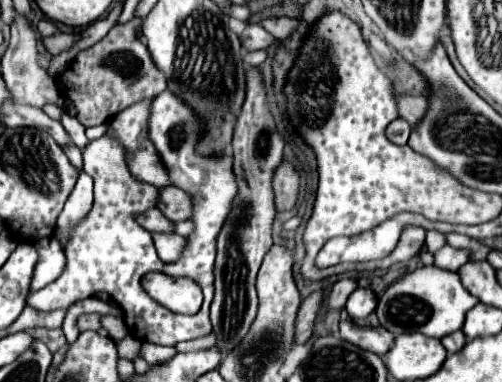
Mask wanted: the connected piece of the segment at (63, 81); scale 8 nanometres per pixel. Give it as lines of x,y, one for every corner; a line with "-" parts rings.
134,17
126,25
114,25
110,33
92,45
86,51
80,51
74,63
56,79
60,89
66,87
66,97
76,105
78,109
78,121
84,127
102,125
114,117
114,113
120,113
122,109
144,101
154,99
162,91
166,91
166,77
154,69
152,57
138,37
138,27
142,21

